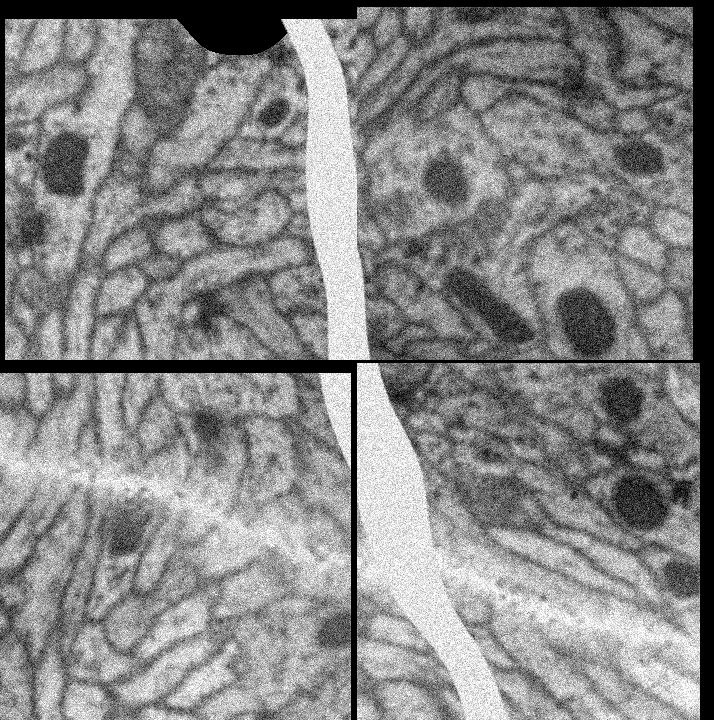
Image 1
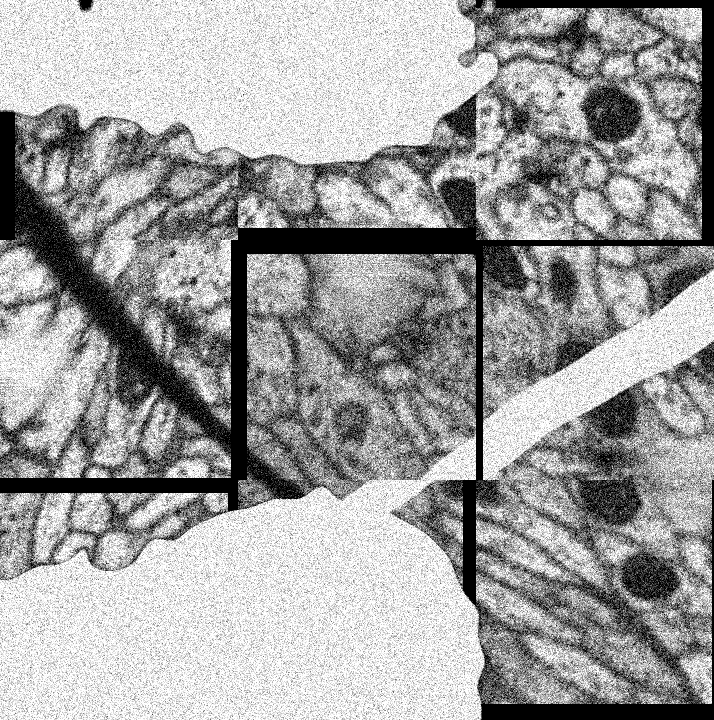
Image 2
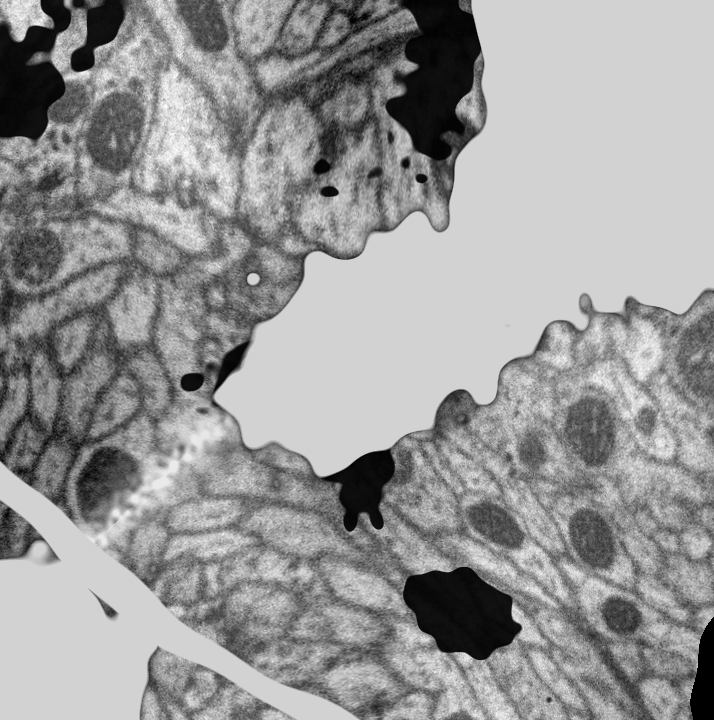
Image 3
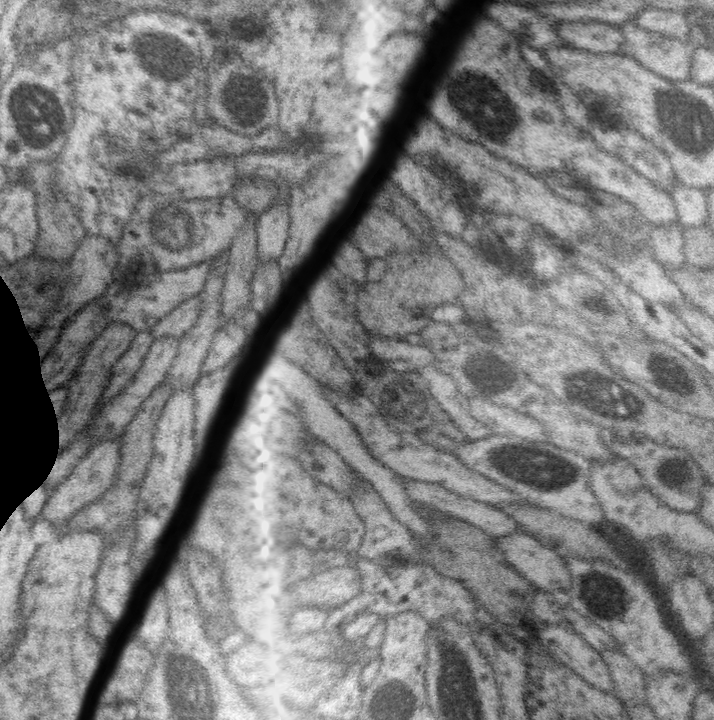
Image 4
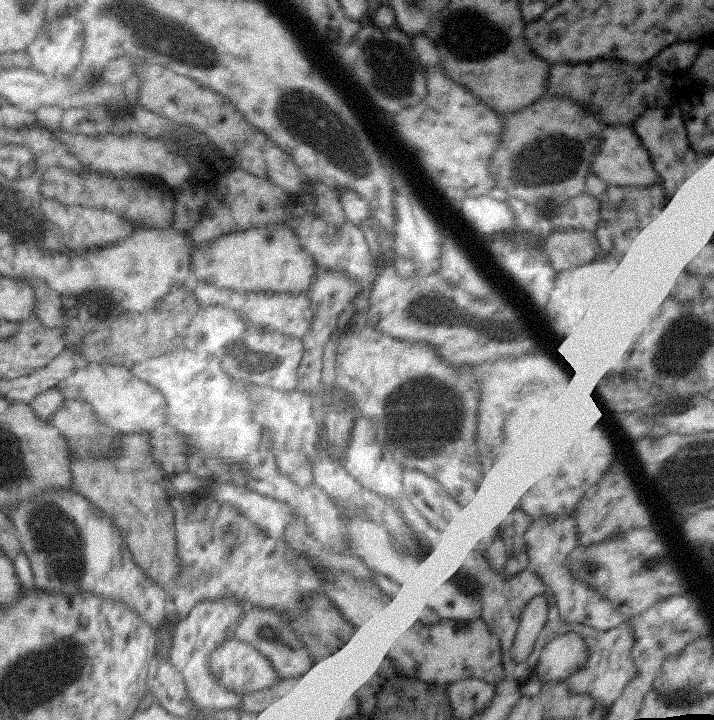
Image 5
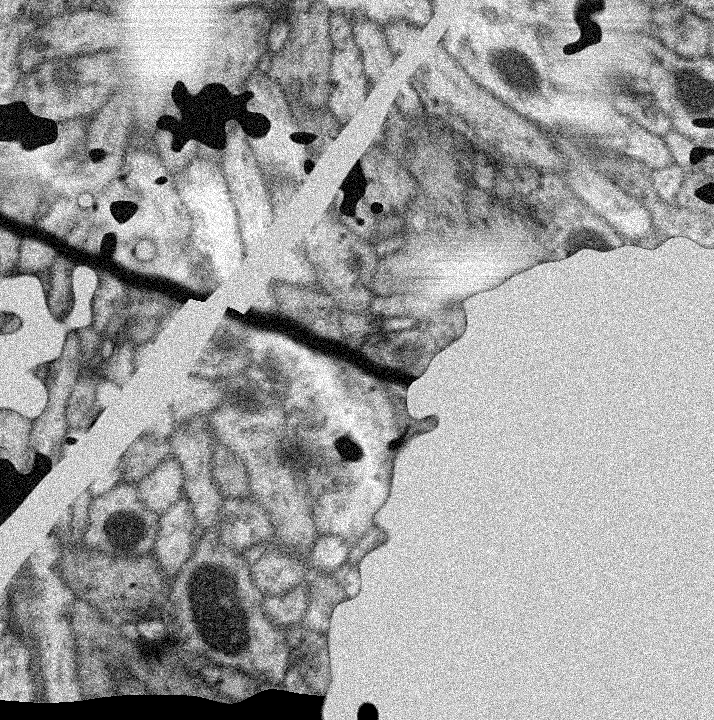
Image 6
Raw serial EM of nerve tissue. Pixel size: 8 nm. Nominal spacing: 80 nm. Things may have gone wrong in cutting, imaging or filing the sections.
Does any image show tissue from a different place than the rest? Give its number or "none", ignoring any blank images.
5

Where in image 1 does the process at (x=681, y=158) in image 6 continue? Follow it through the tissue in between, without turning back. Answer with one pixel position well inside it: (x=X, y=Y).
(x=680, y=229)

